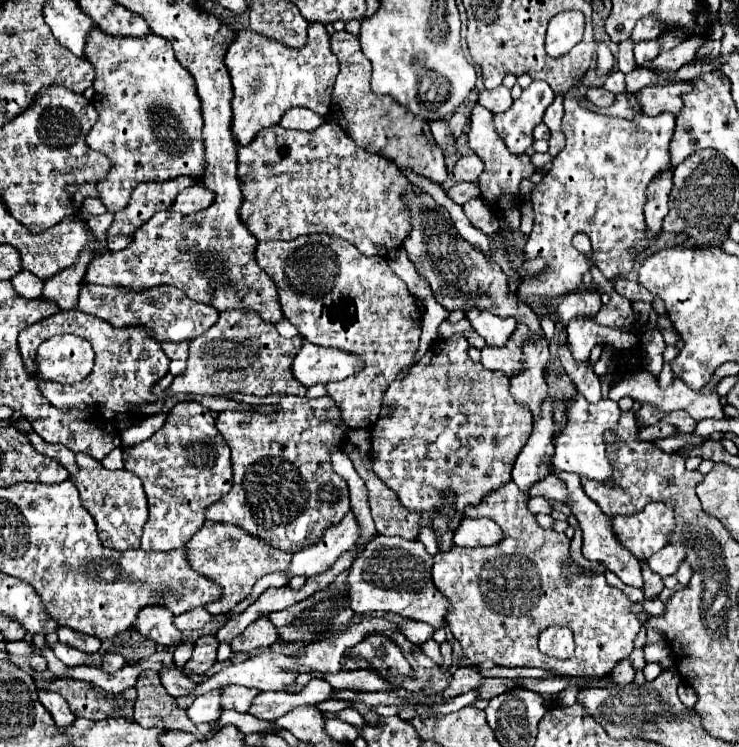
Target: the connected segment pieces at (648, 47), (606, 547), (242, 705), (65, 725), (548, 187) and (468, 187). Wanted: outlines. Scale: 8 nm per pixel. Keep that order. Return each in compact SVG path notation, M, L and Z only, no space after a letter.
M642 41L642 43L638 43L638 45L634 47L636 65L638 65L638 67L642 67L646 61L654 59L658 53L660 53L660 49L658 49L656 41Z
M552 469L552 473L558 475L568 485L568 491L570 491L568 505L570 505L570 509L572 509L574 517L578 519L580 529L584 533L584 545L582 545L584 557L590 559L590 561L604 563L604 567L610 569L610 571L614 571L626 585L632 585L632 587L640 587L642 589L644 581L642 581L638 559L620 543L620 539L616 539L616 533L612 531L612 519L608 515L604 515L602 509L592 499L586 497L586 493L582 489L582 483L580 483L580 477L574 475L574 473L560 473L560 471L554 471L554 469Z
M228 685L222 687L222 695L220 695L220 707L222 709L234 709L240 713L246 713L252 699L258 695L258 689L248 689L248 687L240 687L240 685Z
M38 689L38 697L40 697L40 703L48 709L48 713L52 713L52 719L56 721L56 727L60 727L62 731L72 727L76 717L68 709L68 703L64 701L64 697L60 697L58 693L48 693L44 689Z
M586 75L578 77L564 93L562 131L566 135L566 147L554 157L552 169L532 189L530 197L534 205L534 229L524 247L524 259L532 261L540 257L546 261L546 269L520 281L518 299L530 305L538 317L542 317L538 311L546 309L550 299L576 291L584 273L590 269L588 258L572 245L576 233L586 233L589 237L593 251L599 252L597 267L607 279L626 275L632 269L634 257L630 249L646 235L646 185L670 167L668 145L674 115L638 115L632 121L606 117L584 107L588 87L584 87L582 79Z
M458 183L458 185L452 185L450 189L444 187L444 191L458 205L466 203L470 197L480 197L480 187L476 183Z

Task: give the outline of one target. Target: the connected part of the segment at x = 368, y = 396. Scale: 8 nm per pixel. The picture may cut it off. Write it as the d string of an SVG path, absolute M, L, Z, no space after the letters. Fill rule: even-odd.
M304 235L296 241L258 241L256 261L276 283L284 317L300 331L304 339L316 345L348 351L364 359L364 369L358 373L358 377L326 383L326 391L340 405L342 421L346 423L346 427L372 427L380 413L382 395L388 383L396 379L400 371L412 367L418 351L420 311L406 283L390 269L384 257L366 257L358 253L358 249L348 241L332 235Z

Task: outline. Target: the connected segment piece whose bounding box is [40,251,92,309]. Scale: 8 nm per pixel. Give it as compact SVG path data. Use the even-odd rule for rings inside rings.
M90 251L80 253L80 261L74 267L56 273L56 277L44 283L40 299L52 301L54 305L58 305L58 309L76 309L80 279L86 275L86 267L90 259L92 259Z

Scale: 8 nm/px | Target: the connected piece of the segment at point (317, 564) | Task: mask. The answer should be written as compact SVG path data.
M348 513L348 517L344 517L340 525L332 525L332 529L326 529L324 537L316 545L310 545L292 555L288 571L284 571L286 579L310 579L326 571L342 553L354 547L358 535L360 529L356 525L356 519L352 517L352 513Z

